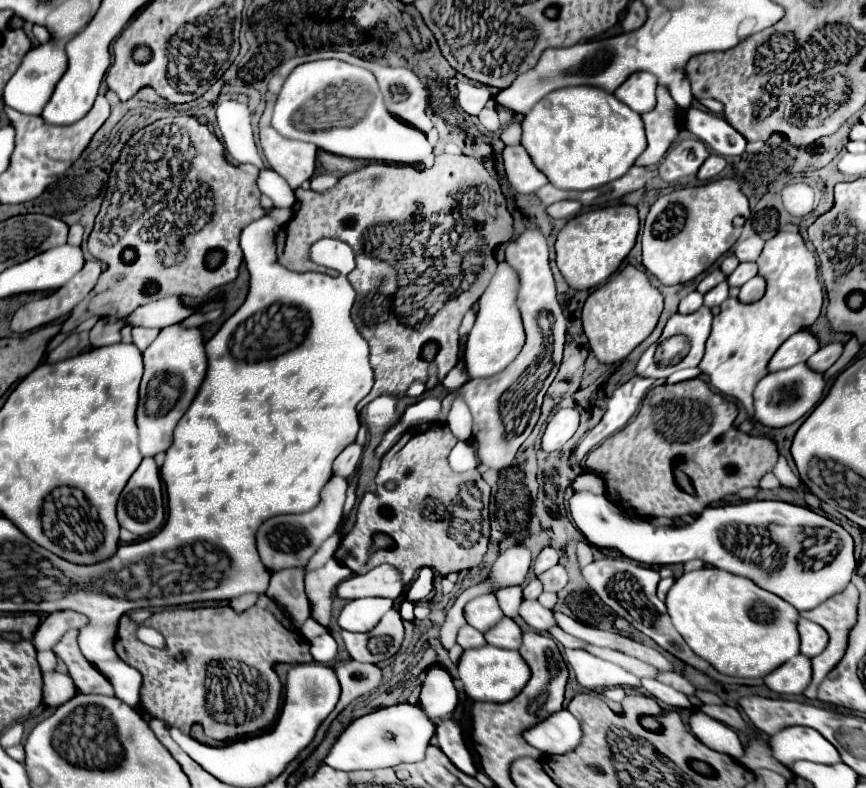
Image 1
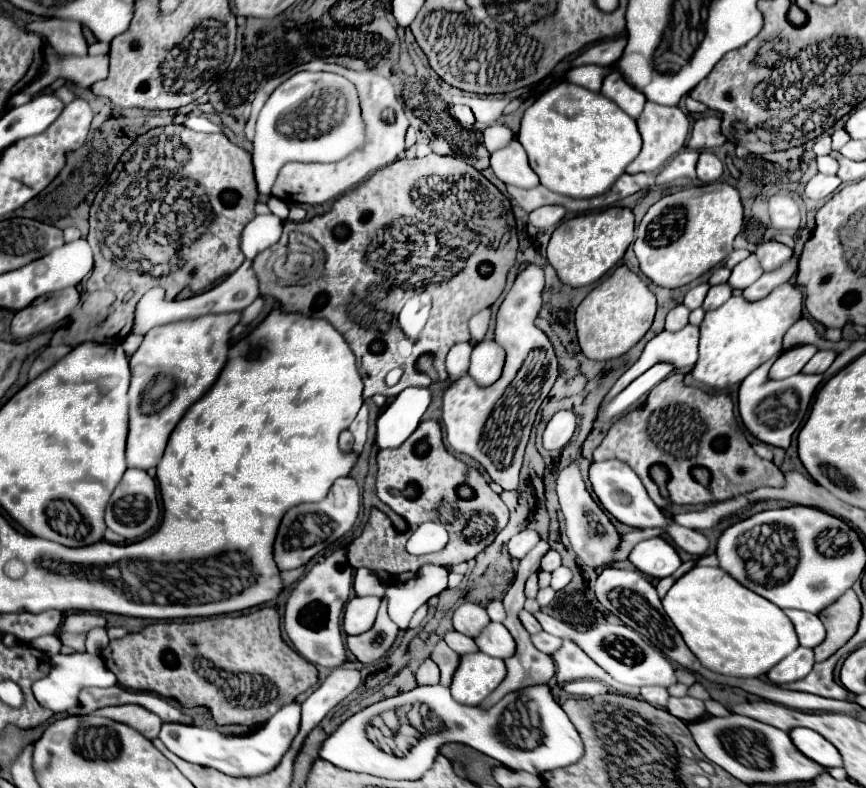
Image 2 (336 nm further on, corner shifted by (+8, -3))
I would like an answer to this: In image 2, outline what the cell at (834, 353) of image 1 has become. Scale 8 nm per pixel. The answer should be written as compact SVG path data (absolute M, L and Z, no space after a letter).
M818 351L802 369L802 373L824 373L836 359L834 351Z

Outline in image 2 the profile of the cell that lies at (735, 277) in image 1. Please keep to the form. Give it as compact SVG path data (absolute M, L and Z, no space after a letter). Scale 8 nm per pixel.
M750 255L748 259L744 259L742 263L738 263L734 269L732 269L732 275L728 279L728 285L732 289L746 289L748 285L752 285L760 275L762 275L762 267L756 259L756 255Z

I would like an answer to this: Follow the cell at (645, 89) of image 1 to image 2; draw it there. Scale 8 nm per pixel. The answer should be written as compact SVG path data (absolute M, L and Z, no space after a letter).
M612 71L610 75L606 75L600 93L604 97L612 99L622 111L626 111L634 119L642 113L644 103L646 103L646 97L638 89L628 85L618 71Z

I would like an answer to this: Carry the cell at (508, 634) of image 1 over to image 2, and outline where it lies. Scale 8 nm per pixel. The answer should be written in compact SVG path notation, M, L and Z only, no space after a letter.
M490 623L484 627L484 631L474 639L478 649L490 657L508 659L514 655L514 639L508 633L508 629L502 623Z

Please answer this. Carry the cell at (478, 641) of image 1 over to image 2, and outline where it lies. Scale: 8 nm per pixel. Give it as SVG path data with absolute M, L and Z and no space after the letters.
M448 631L448 633L444 635L444 641L446 641L448 647L454 649L458 655L466 655L466 653L478 651L474 639L470 639L470 637L466 637L466 635L458 633L458 631Z

